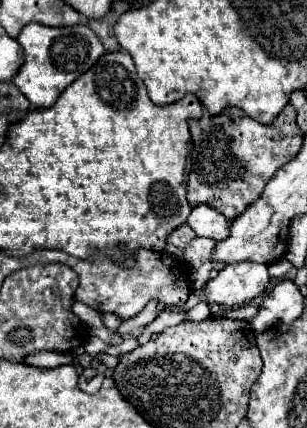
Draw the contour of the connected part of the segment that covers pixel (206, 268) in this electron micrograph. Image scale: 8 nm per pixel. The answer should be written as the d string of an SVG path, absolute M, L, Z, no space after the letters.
M206 262L203 263L199 272L195 272L192 275L190 280L190 289L192 292L200 290L208 281L209 281L209 273L212 269L216 269L217 271L221 271L226 267L225 264L218 262Z

